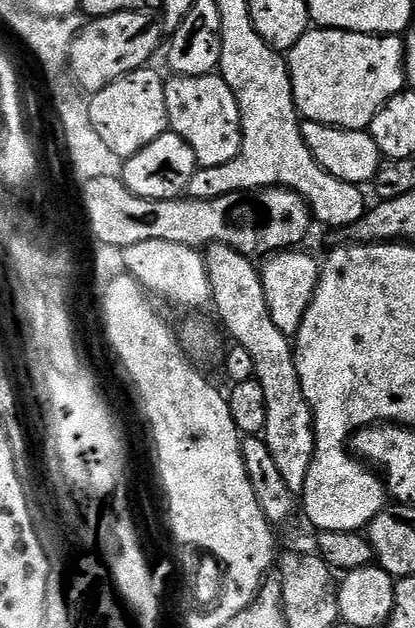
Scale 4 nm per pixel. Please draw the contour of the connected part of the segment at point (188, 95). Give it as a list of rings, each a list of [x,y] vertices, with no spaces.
[[[218,73],[200,78],[172,77],[165,85],[165,108],[168,127],[189,144],[200,167],[217,168],[238,156],[243,139],[239,105]]]

